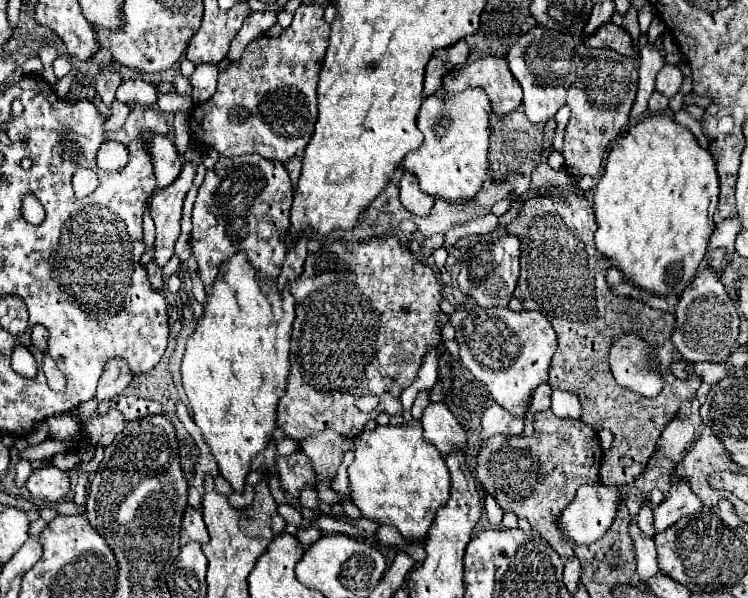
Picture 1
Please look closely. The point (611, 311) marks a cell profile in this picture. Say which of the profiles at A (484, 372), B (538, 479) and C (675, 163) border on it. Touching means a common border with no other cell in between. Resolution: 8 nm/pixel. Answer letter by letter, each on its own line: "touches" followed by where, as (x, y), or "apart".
A: touches (554, 332)
B: touches (599, 467)
C: touches (594, 234)

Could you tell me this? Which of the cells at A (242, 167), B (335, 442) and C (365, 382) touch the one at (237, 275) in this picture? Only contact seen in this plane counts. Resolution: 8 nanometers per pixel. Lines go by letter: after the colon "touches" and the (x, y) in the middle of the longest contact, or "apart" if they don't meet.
A: touches (249, 263)
B: apart
C: touches (289, 353)

